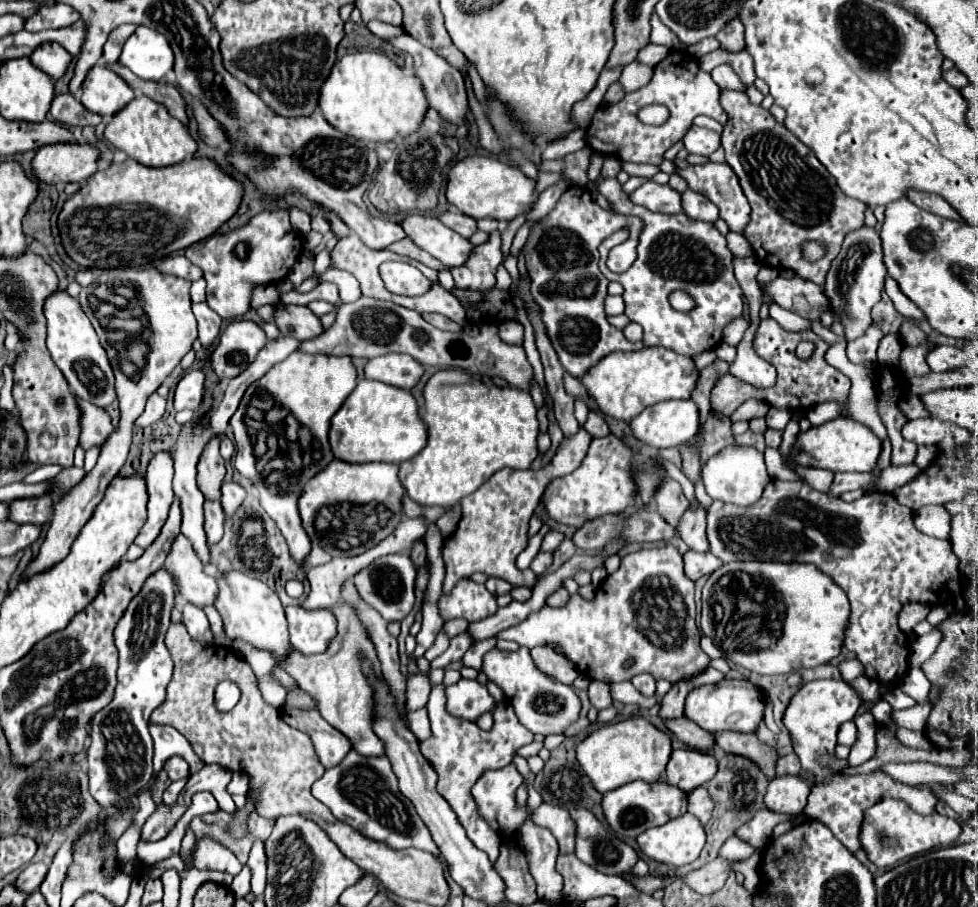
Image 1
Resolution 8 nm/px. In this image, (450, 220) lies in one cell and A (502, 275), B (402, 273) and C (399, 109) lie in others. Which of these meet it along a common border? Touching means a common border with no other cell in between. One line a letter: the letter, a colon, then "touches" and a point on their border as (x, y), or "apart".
A: apart
B: apart
C: apart

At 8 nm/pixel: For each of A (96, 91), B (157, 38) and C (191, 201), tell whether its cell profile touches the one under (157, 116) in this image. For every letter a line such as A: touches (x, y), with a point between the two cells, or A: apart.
A: touches (122, 108)
B: apart
C: touches (156, 167)

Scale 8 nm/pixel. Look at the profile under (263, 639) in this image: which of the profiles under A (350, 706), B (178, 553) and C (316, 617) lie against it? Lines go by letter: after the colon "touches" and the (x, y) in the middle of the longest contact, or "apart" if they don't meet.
A: touches (284, 654)
B: touches (217, 590)
C: touches (287, 627)

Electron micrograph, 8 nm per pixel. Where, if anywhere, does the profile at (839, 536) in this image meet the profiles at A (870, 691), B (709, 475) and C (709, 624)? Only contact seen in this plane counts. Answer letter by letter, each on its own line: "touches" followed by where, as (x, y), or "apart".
A: touches (871, 678)
B: touches (744, 505)
C: touches (819, 570)

